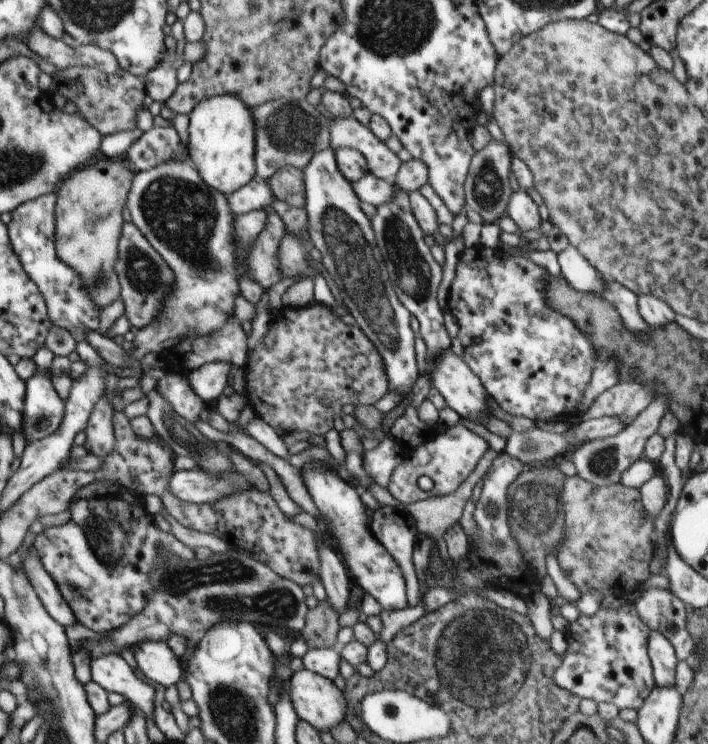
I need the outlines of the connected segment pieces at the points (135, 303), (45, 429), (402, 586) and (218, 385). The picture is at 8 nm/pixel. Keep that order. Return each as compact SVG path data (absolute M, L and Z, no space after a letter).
M132 220L126 221L122 231L126 231L126 236L122 236L122 260L118 260L117 274L122 276L121 299L125 304L124 314L128 322L141 329L162 316L164 300L168 299L176 288L176 274Z
M46 346L33 356L37 371L27 380L27 391L23 408L23 432L26 440L35 441L46 438L56 432L62 424L65 413L65 400L56 392L51 381L51 364L55 354Z
M314 461L306 464L300 469L300 474L319 510L319 515L336 537L346 564L350 572L353 572L352 576L364 592L374 596L384 610L393 611L408 607L407 586L402 569L368 526L366 505L356 494L354 486L338 476L335 471L326 469L323 462Z
M208 363L186 373L193 391L204 401L212 402L230 384L234 366L228 363Z

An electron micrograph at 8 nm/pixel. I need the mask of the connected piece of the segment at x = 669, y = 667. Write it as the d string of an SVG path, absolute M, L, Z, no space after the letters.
M654 630L649 633L648 646L656 686L674 687L679 661L675 648L663 634Z

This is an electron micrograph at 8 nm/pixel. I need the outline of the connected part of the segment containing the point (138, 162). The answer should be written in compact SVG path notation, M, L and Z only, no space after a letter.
M159 121L132 143L125 158L134 170L147 171L168 161L188 160L188 152L176 129Z

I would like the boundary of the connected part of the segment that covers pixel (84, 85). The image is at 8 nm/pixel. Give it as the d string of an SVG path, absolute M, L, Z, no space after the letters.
M69 66L52 75L52 91L58 92L67 102L75 104L76 114L84 117L102 136L122 131L133 131L137 127L137 112L143 108L146 98L143 80L129 72L109 75L91 66Z

